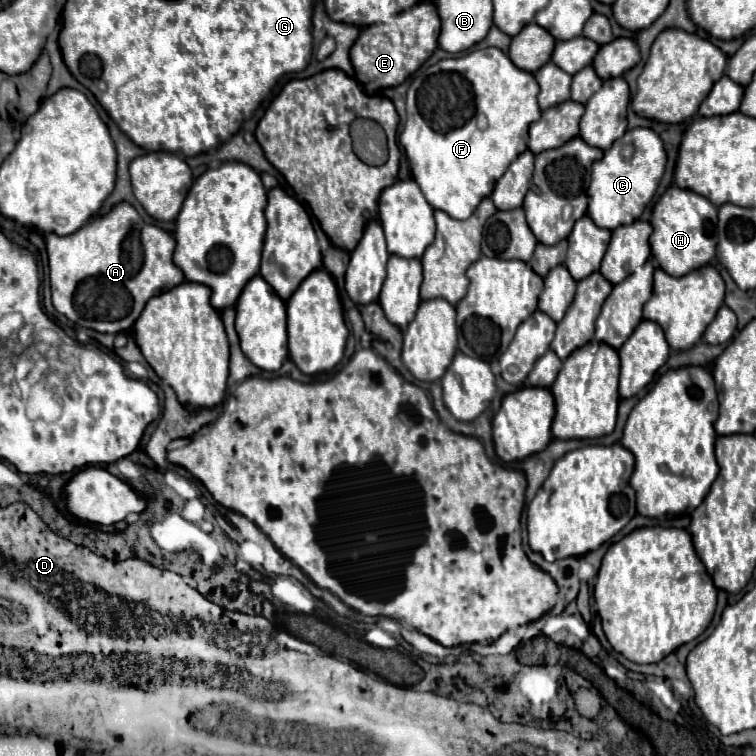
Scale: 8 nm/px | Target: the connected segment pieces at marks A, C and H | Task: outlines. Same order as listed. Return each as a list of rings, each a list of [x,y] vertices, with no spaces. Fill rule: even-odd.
[[[120,202],[108,214],[94,216],[68,236],[46,234],[50,264],[50,286],[54,308],[72,322],[98,332],[128,332],[138,320],[144,304],[184,280],[174,266],[174,238],[146,224],[132,204]]]
[[[634,128],[628,130],[610,150],[604,152],[602,160],[591,167],[590,188],[588,188],[588,216],[602,228],[614,230],[616,226],[630,224],[640,218],[646,204],[656,194],[660,178],[666,166],[666,152],[660,136],[652,128]],[[622,144],[632,144],[636,148],[630,160],[622,160]]]
[[[670,186],[654,204],[650,218],[650,224],[654,228],[650,236],[650,246],[660,268],[668,274],[682,276],[698,266],[710,264],[716,256],[716,222],[718,208],[708,198],[702,198],[692,190]]]

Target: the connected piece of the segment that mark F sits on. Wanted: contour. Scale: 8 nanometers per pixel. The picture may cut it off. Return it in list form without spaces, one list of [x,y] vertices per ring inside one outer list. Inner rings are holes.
[[[498,48],[444,58],[414,74],[406,94],[408,118],[400,134],[400,144],[406,150],[412,176],[432,208],[444,210],[456,220],[470,218],[480,200],[492,194],[496,180],[506,172],[510,162],[526,150],[528,126],[542,116],[536,98],[536,78],[526,70],[518,70]]]

